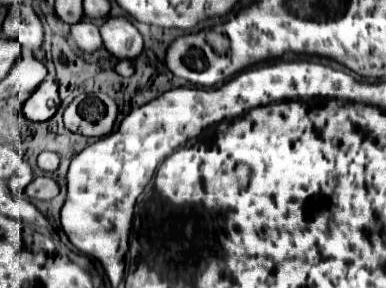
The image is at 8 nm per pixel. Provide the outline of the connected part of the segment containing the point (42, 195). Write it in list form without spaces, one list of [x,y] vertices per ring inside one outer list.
[[[40,175],[34,177],[32,183],[26,187],[26,195],[30,199],[52,199],[58,195],[58,183],[50,175]]]

